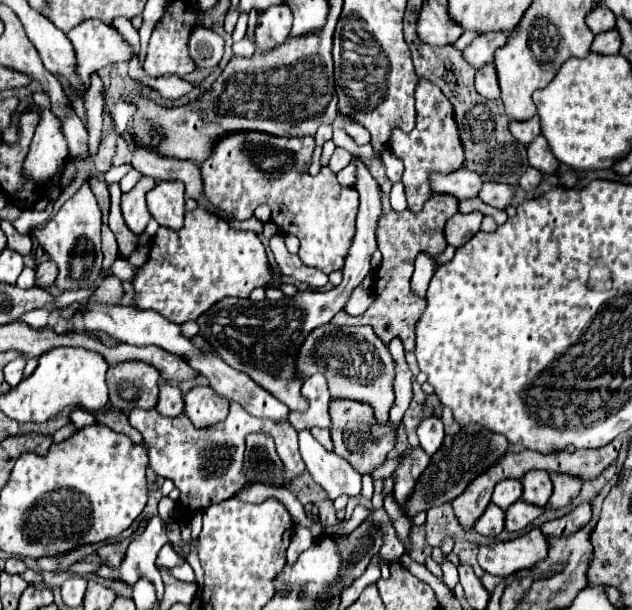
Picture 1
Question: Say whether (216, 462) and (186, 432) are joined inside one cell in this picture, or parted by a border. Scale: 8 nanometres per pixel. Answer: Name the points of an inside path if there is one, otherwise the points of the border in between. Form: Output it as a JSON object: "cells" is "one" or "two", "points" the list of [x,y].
{"cells":"one","points":[[207,441]]}

